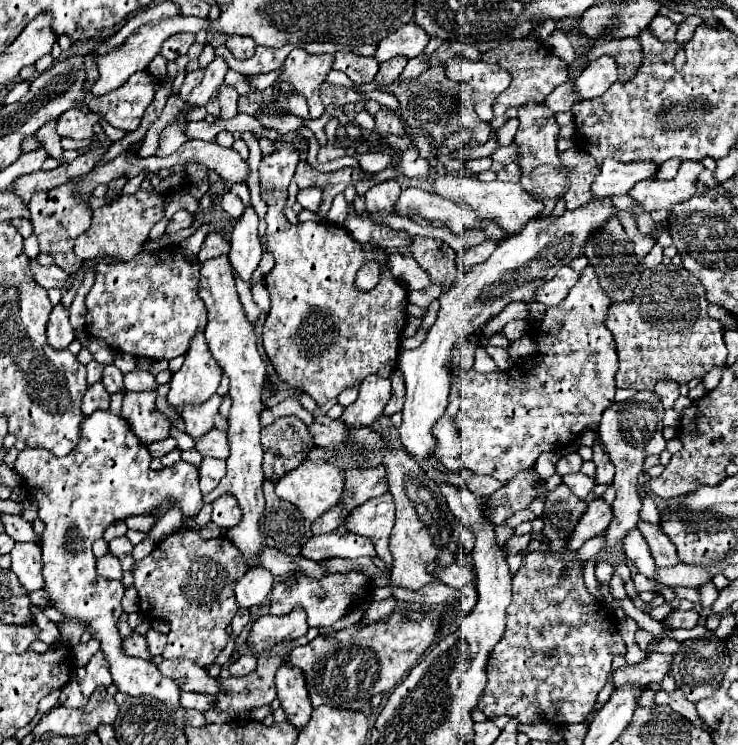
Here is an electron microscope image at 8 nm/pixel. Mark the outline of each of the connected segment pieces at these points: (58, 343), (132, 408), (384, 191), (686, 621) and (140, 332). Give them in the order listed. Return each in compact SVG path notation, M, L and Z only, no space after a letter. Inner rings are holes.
M63 305L53 307L49 325L47 325L47 343L53 349L67 349L69 343L75 339L73 327L69 323L69 313Z
M155 389L125 393L123 397L123 417L127 419L133 433L141 439L143 445L163 441L169 437L171 431L171 419L163 413L157 413L155 399L157 399Z
M387 181L371 187L365 195L367 201L367 211L369 213L383 213L383 215L393 215L395 213L395 203L399 199L401 187L397 181Z
M691 609L691 611L673 611L663 623L675 629L693 629L697 627L697 621L699 621L699 613Z
M177 245L175 249L159 249L155 253L139 253L135 259L127 263L95 265L97 279L87 295L87 315L85 325L89 335L103 339L111 349L129 353L137 359L173 359L185 355L191 343L191 337L197 329L207 325L207 309L197 295L199 281L199 263L191 263L183 249Z

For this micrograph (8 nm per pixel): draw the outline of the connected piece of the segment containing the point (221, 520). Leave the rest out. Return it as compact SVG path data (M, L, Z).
M223 495L213 501L213 515L211 521L223 529L231 529L239 525L243 513L239 509L239 503L235 501L233 495Z

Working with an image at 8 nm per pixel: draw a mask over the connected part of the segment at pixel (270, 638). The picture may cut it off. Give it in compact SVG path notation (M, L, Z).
M293 609L289 615L273 617L265 615L259 617L249 633L249 645L253 649L253 655L259 657L263 649L281 643L281 641L293 641L307 635L307 613L303 609Z

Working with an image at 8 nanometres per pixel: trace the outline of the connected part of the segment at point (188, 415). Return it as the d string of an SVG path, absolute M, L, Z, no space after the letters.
M213 395L209 401L205 401L199 407L191 407L183 411L183 421L185 421L185 433L193 439L199 439L201 435L209 433L213 429L213 417L219 411L221 397Z

